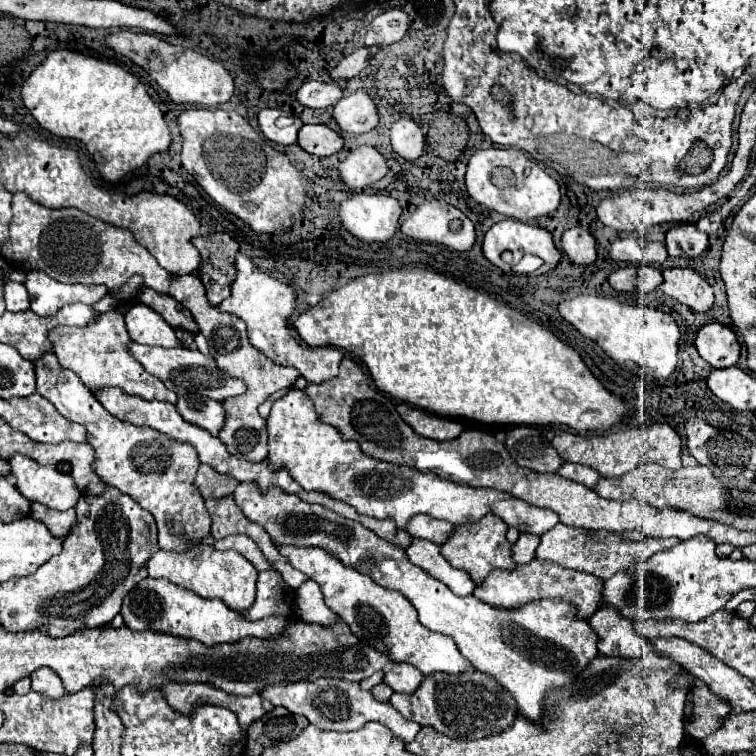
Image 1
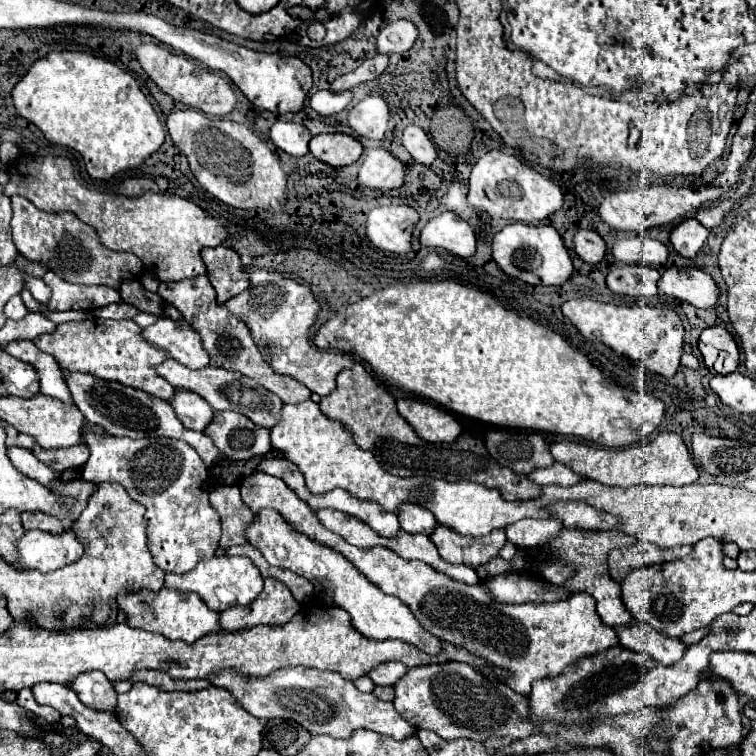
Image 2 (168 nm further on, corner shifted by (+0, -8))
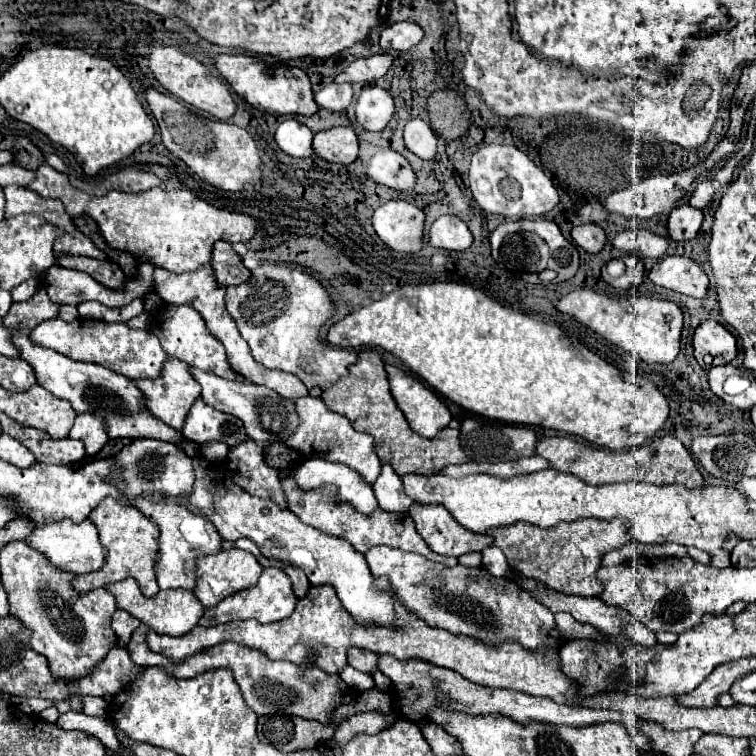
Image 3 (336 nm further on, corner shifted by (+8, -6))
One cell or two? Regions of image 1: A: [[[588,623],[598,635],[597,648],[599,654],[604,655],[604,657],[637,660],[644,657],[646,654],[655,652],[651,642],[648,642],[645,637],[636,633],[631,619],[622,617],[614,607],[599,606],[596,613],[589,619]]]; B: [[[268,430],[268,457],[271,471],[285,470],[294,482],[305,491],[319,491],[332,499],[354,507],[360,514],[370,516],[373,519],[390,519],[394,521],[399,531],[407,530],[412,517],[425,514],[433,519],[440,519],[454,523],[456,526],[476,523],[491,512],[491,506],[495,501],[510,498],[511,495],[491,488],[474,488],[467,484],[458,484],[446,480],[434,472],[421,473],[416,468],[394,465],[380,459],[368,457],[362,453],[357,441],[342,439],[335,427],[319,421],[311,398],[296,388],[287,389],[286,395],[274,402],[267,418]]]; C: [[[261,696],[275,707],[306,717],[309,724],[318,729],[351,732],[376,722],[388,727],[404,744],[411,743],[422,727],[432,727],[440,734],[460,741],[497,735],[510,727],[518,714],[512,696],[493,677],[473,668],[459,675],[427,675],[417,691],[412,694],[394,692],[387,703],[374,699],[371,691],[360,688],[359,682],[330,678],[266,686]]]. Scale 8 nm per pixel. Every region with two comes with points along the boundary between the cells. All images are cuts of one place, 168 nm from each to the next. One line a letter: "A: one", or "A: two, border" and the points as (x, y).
A: one
B: one
C: two, border (389, 701), (402, 715), (422, 726)

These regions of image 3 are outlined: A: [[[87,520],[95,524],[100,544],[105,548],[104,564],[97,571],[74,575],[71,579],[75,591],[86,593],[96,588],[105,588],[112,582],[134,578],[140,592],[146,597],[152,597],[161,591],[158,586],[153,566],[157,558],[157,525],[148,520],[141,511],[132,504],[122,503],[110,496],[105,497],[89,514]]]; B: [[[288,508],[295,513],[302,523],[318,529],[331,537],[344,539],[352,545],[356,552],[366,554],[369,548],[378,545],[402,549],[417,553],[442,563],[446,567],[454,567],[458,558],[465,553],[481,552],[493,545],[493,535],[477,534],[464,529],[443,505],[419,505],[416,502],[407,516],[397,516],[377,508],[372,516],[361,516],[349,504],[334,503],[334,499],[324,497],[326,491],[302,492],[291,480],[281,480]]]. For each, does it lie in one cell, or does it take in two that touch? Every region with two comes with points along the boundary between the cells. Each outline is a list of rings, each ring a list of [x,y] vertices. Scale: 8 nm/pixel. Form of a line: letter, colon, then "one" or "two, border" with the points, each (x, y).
A: one
B: two, border (407, 516), (412, 519), (415, 529), (431, 550), (457, 558)

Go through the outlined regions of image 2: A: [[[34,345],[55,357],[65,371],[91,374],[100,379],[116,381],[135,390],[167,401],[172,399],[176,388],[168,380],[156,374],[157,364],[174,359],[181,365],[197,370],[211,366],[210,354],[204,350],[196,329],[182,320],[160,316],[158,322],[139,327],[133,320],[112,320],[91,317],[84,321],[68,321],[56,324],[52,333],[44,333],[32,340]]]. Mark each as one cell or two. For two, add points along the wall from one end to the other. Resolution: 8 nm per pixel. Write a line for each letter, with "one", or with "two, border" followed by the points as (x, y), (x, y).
A: two, border (143, 328), (141, 331), (143, 337), (149, 343), (163, 348), (170, 358)

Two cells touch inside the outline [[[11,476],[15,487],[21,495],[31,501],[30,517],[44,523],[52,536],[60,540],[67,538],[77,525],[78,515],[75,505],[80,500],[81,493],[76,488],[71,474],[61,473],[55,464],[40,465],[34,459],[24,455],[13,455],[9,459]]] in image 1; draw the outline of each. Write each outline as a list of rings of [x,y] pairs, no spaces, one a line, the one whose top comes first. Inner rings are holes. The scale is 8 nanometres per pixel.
[[[24,455],[9,459],[15,487],[28,501],[59,511],[75,508],[81,493],[71,474],[61,473],[55,464],[40,465]]]
[[[31,502],[30,517],[44,523],[52,536],[60,540],[67,538],[72,529],[77,525],[78,515],[76,508],[64,511],[49,509],[42,503]]]

